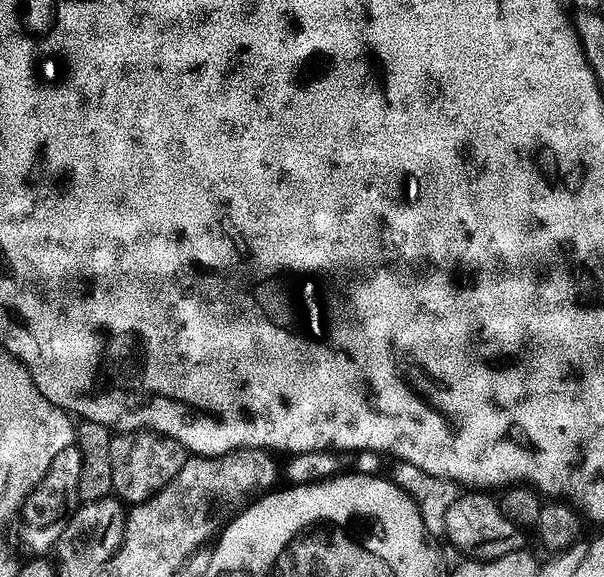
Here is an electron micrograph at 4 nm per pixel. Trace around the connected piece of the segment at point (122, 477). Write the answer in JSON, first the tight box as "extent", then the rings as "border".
{"extent":[110,430,189,506],"border":[[[141,430],[113,435],[110,442],[113,493],[128,506],[146,502],[146,498],[158,494],[158,490],[162,490],[162,486],[166,486],[166,482],[170,482],[178,470],[182,470],[188,458],[189,453],[177,440],[161,432]]]}

